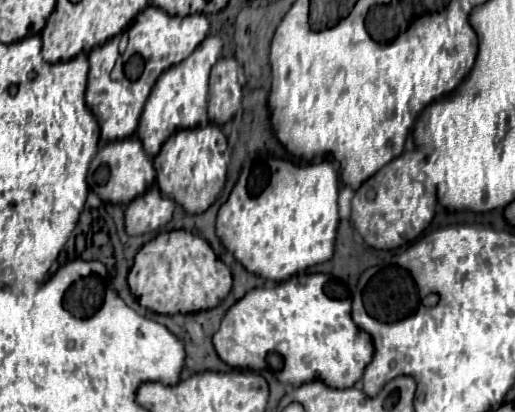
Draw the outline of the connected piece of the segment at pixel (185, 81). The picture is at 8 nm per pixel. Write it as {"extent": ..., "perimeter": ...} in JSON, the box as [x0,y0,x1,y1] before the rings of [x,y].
{"extent":[138,37,222,157],"perimeter":[[[206,37],[196,51],[186,57],[180,65],[172,65],[172,69],[164,71],[160,75],[160,79],[156,81],[142,117],[140,117],[140,125],[138,125],[138,137],[144,145],[144,151],[148,153],[148,157],[156,157],[162,143],[176,131],[176,129],[188,129],[188,127],[200,127],[208,123],[208,115],[206,115],[206,107],[208,107],[208,77],[210,77],[210,69],[212,65],[218,61],[222,53],[222,41],[220,37]]]}

